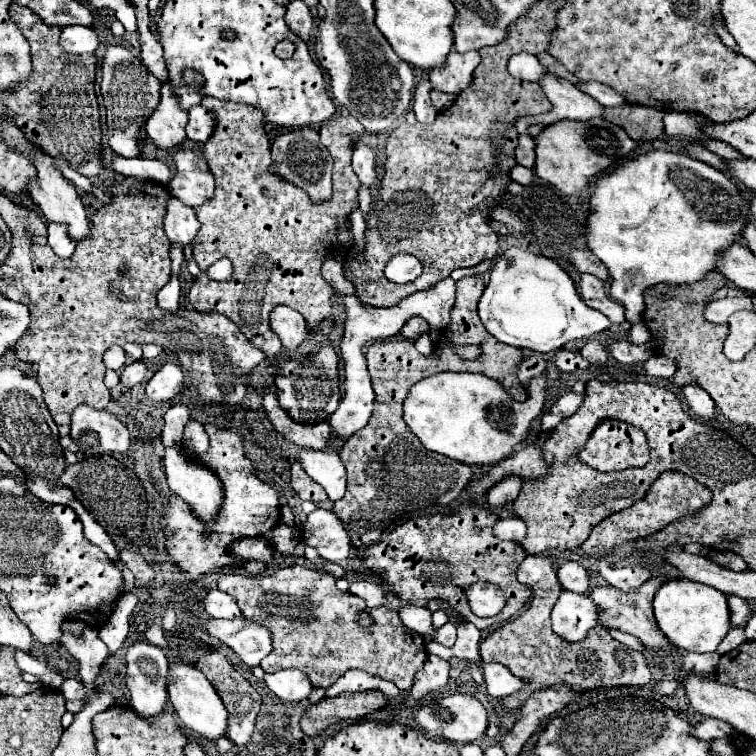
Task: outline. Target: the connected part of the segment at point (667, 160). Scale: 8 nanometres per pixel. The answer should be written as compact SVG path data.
M650 150L650 152L642 154L642 156L636 156L636 158L632 158L632 160L626 160L626 162L624 162L618 170L614 170L612 174L602 176L602 178L596 182L596 188L592 190L590 206L592 206L592 210L590 210L590 216L588 216L588 230L586 230L588 246L590 246L590 250L604 262L604 266L608 268L610 280L612 280L612 284L610 284L610 296L612 296L616 302L614 302L612 298L606 298L606 286L600 286L600 280L598 280L596 276L592 276L592 274L580 274L580 294L582 294L582 300L584 300L588 306L592 306L592 308L596 308L596 310L599 310L602 314L606 314L612 322L624 322L624 320L628 320L630 324L642 320L642 318L640 318L640 316L642 316L642 308L644 308L642 292L644 292L646 288L650 288L650 286L654 286L654 284L660 284L660 282L666 282L666 284L672 284L672 286L694 284L694 282L704 280L708 272L716 270L716 268L718 268L718 262L720 262L722 256L724 256L724 250L730 248L734 242L740 240L742 230L744 230L744 226L748 224L748 216L750 216L750 204L748 204L748 200L744 198L744 194L734 186L734 182L732 182L726 174L722 174L720 170L716 170L716 168L704 164L704 162L692 160L690 156L682 156L682 154L674 154L674 152L666 152L666 150Z

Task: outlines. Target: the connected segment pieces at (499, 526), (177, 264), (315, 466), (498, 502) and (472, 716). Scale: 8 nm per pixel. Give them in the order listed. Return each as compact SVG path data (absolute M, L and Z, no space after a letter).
M504 518L496 522L494 534L502 540L512 540L520 544L526 538L526 524L520 518Z
M171 245L170 249L171 271L175 275L179 275L181 267L184 263L183 249L178 245Z
M302 450L296 454L296 460L306 470L306 474L326 490L332 502L344 498L346 474L344 474L344 464L338 454Z
M506 478L504 482L498 482L496 486L490 488L490 492L486 494L486 504L494 510L494 508L502 508L508 502L514 502L518 492L522 488L520 478Z
M452 694L448 698L436 700L434 704L426 704L414 714L414 720L418 722L418 726L422 726L422 730L426 730L432 736L440 736L440 738L446 738L452 742L464 742L464 744L470 744L482 738L488 728L486 708L468 694Z

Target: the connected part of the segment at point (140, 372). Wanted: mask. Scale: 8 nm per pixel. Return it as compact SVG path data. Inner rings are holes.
M134 360L134 362L126 364L124 370L122 370L122 374L120 374L120 382L124 386L136 386L136 384L140 384L144 380L144 376L146 376L146 368L148 366L146 366L144 360Z

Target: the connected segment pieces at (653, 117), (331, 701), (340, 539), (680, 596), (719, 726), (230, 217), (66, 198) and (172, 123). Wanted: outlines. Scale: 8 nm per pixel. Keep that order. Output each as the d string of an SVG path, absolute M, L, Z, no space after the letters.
M636 104L622 106L620 110L606 108L606 114L604 114L604 118L608 122L622 126L630 134L630 138L638 140L638 142L654 140L654 138L662 136L662 132L664 132L662 116L664 116L664 112L660 112L660 110L654 110L648 106L636 106Z
M380 690L344 692L336 698L324 698L322 702L310 706L300 720L300 726L304 734L318 736L340 720L364 718L382 708L386 708L386 696Z
M314 510L308 515L304 524L304 540L330 562L346 560L352 550L346 528L331 510Z
M670 580L666 582L654 596L654 616L664 632L664 636L682 650L690 652L714 652L716 646L722 642L726 632L730 630L730 608L726 594L694 580Z
M706 718L704 722L696 724L692 728L692 734L696 738L702 738L702 740L716 740L716 738L732 738L732 724L728 722L720 722L720 720L712 720L712 718Z
M202 98L202 106L210 110L216 118L214 132L210 140L204 144L204 158L208 162L210 172L216 180L216 192L214 198L198 208L194 208L202 228L196 236L196 242L192 242L194 260L200 268L208 268L220 258L228 258L234 264L234 276L230 282L216 282L206 276L200 276L194 280L188 300L198 312L218 312L228 316L236 326L240 326L240 332L266 354L266 358L274 358L280 348L276 348L276 334L270 330L270 312L276 306L288 304L290 308L299 311L309 328L316 328L320 322L330 314L332 310L332 298L338 294L330 284L326 284L322 276L322 264L330 254L338 252L342 242L338 240L338 224L336 218L348 218L352 210L360 208L358 204L358 188L360 180L356 178L350 156L354 150L354 140L350 134L346 134L346 128L324 124L320 132L322 144L330 150L330 156L334 158L334 196L332 200L316 206L310 202L310 198L304 194L304 190L292 186L290 182L280 180L276 174L270 172L270 140L264 130L266 122L256 108L240 106L234 102L220 102L216 98Z
M38 150L34 166L38 170L38 180L28 184L28 192L34 203L40 208L43 216L48 218L48 222L64 224L66 230L68 230L68 236L74 242L86 240L90 236L90 218L86 216L86 208L84 208L84 204L82 204L76 188L52 166L52 158L44 156L42 150Z
M164 84L160 106L146 122L148 140L160 150L178 148L186 140L186 130L184 130L186 122L188 122L188 112L176 106L174 94L168 90L168 84Z

